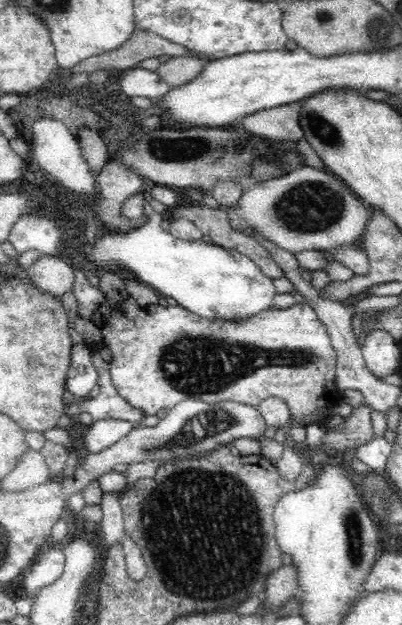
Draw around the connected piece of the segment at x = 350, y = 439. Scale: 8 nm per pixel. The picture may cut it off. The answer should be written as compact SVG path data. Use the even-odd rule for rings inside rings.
M71 255L70 265L73 265L74 282L72 293L79 301L79 315L75 317L75 330L80 333L92 347L109 347L113 351L113 361L110 361L111 386L115 388L131 407L143 412L143 417L157 415L164 409L167 413L180 401L193 398L207 403L234 401L238 404L249 405L255 409L267 398L279 398L287 404L289 420L296 421L293 431L304 431L313 423L319 423L325 428L319 448L327 455L343 455L356 451L359 446L374 440L376 433L371 425L371 407L362 406L343 422L335 427L327 426L336 414L339 401L343 401L342 392L336 389L337 354L334 350L331 336L327 328L321 324L315 311L307 303L297 303L288 309L271 309L248 319L247 323L224 323L219 320L200 319L184 309L184 307L161 307L153 305L149 309L141 309L135 321L127 321L123 313L111 313L109 303L97 287L91 287L83 269L77 265L77 259ZM113 317L113 325L107 321ZM315 417L313 423L305 420Z

